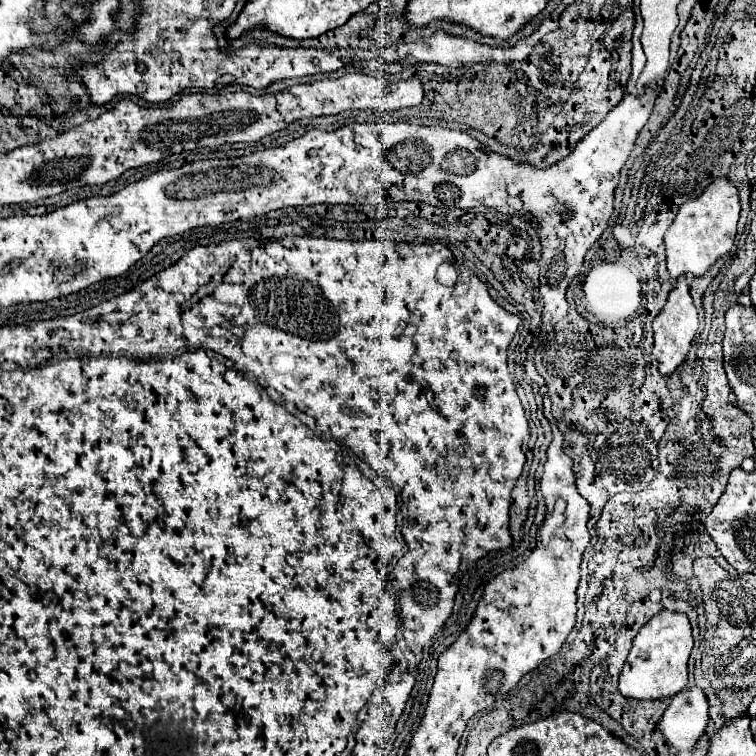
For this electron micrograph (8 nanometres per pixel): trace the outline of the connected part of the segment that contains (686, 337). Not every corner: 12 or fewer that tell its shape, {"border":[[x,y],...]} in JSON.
{"border":[[685,277],[653,321],[661,375],[685,363],[697,309]]}

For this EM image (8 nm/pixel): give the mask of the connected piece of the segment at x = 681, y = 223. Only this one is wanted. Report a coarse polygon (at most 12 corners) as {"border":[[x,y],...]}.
{"border":[[715,179],[665,233],[667,269],[703,275],[735,243],[737,187]]}

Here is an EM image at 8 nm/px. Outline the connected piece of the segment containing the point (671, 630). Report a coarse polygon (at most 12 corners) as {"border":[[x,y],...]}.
{"border":[[663,609],[633,639],[619,691],[669,699],[687,687],[685,613]]}

